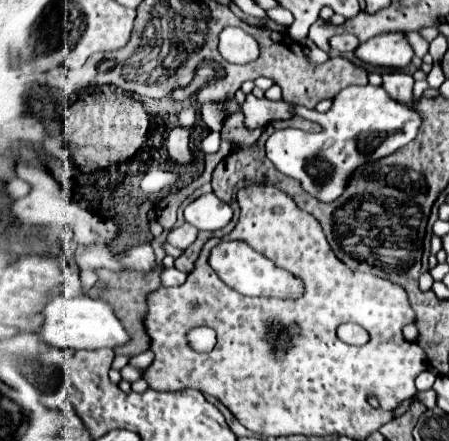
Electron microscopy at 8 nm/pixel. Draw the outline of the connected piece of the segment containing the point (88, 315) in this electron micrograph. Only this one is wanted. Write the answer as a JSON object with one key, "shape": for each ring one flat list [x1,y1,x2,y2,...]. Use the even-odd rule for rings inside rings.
{"shape":[[55,297,47,303,45,323,39,331,41,339,53,347,61,349,101,349,101,347,119,347,129,341,129,333,123,323,115,317,115,311,109,303,91,297]]}

